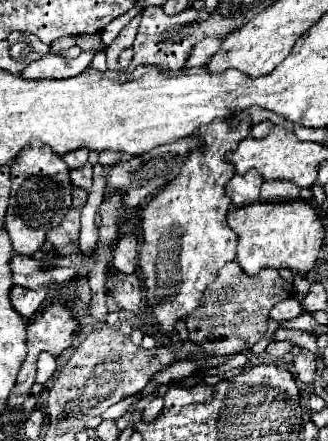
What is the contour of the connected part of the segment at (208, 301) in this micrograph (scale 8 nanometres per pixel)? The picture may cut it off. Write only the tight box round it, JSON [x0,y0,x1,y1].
[188,262,294,356]

